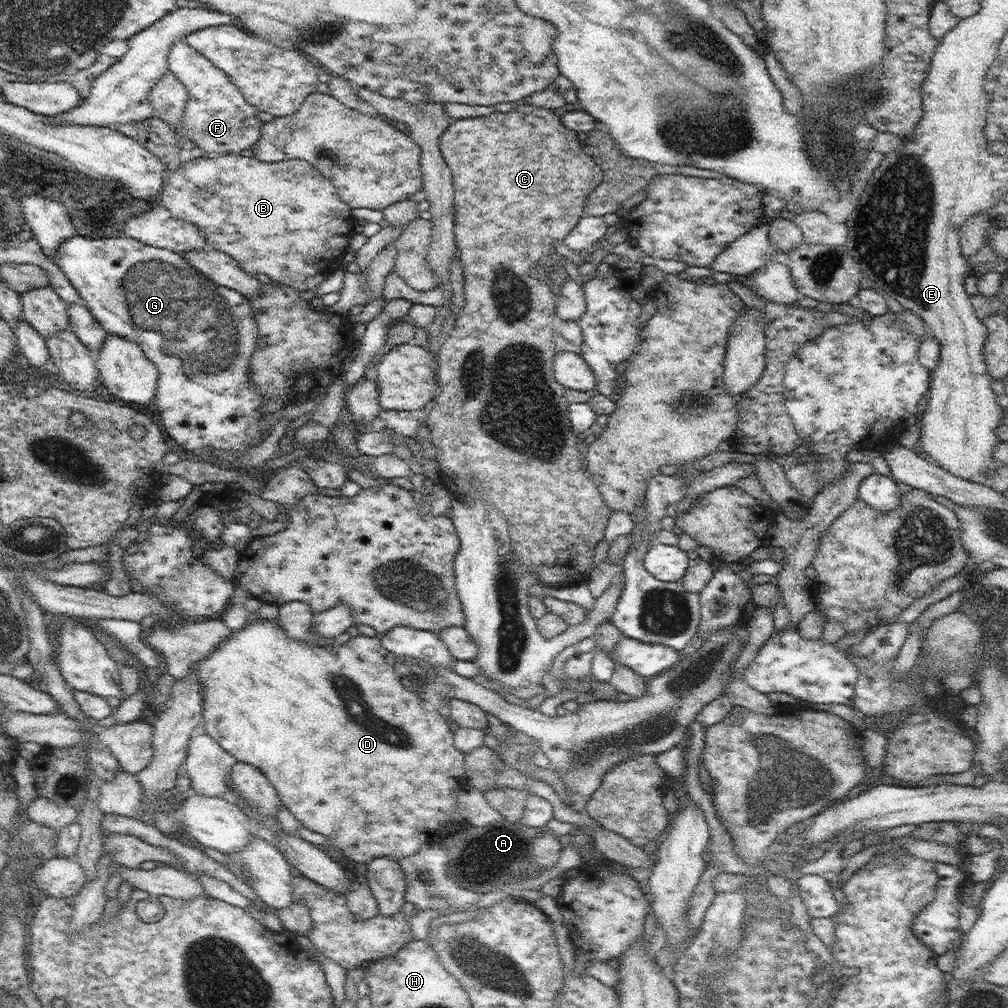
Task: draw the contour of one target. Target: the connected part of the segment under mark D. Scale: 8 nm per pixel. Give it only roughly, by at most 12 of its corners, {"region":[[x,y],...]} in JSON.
{"region":[[255,615],[205,733],[348,861],[456,824],[466,754],[377,636]]}

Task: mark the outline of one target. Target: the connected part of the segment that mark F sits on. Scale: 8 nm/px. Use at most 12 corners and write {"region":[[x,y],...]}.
{"region":[[184,39],[169,70],[188,91],[178,131],[208,158],[253,148],[258,110]]}

